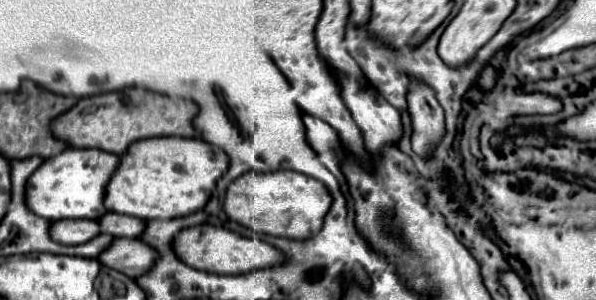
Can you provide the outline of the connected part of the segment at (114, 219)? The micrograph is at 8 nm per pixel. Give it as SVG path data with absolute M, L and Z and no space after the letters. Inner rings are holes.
M106 213L102 221L96 221L102 229L102 233L108 233L112 237L130 237L136 239L144 231L144 221L138 217L130 215L120 215L120 213Z

